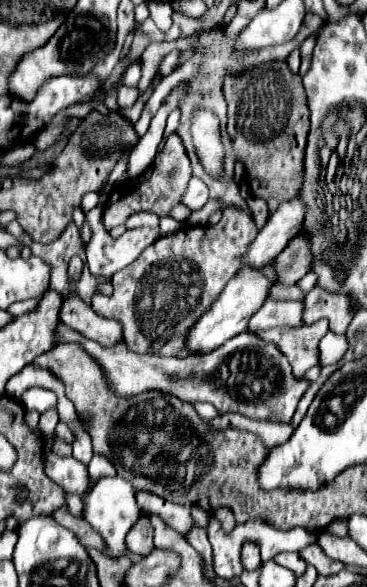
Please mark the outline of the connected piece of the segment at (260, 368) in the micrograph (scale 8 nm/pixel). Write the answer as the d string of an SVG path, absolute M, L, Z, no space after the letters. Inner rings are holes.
M59 325L57 333L63 341L75 341L85 345L85 351L99 361L99 365L105 369L111 389L121 397L131 397L149 389L157 389L163 393L171 393L183 401L197 403L213 403L219 413L247 411L249 417L261 419L261 399L263 403L269 403L267 399L275 397L275 389L307 389L305 381L297 381L291 373L291 367L287 365L287 357L275 349L275 345L259 339L255 333L241 333L239 337L233 337L219 349L211 353L191 355L187 359L175 359L175 357L159 357L153 353L137 355L125 347L125 343L113 345L113 347L101 347L95 345L95 341L87 341L67 325Z

